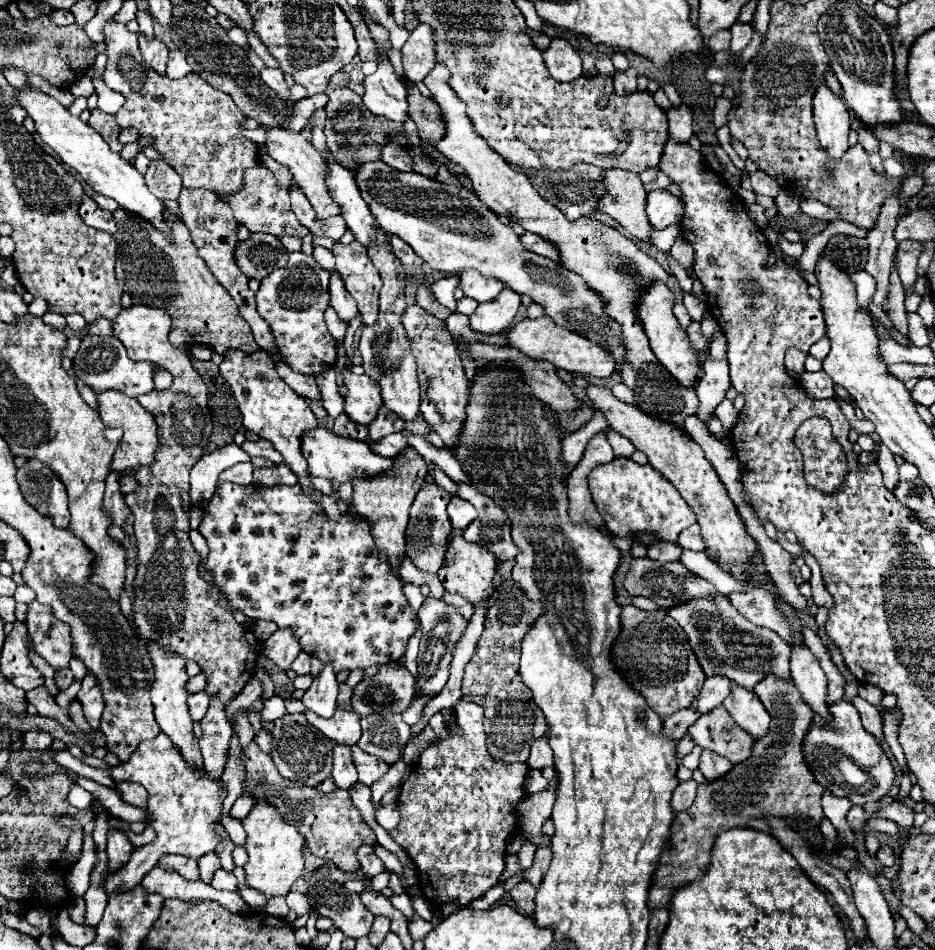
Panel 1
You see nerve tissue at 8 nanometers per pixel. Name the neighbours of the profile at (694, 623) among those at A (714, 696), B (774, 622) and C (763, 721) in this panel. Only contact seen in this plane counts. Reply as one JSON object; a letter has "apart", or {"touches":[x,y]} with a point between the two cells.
{"A":{"touches":[723,676]},"B":{"touches":[756,624]},"C":{"touches":[743,686]}}

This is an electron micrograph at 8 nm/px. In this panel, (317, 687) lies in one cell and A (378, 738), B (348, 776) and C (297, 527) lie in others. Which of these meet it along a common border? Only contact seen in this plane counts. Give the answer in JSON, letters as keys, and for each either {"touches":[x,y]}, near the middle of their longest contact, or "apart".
{"A":"apart","B":"apart","C":{"touches":[332,666]}}

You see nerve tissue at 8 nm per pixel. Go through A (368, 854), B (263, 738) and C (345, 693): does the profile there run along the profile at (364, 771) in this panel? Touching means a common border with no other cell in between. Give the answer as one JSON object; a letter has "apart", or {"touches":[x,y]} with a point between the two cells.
{"A":"apart","B":"apart","C":"apart"}

